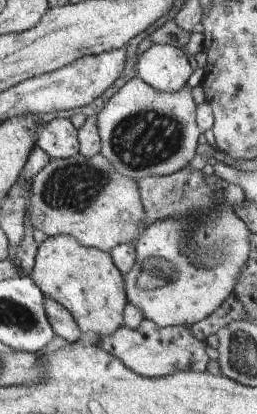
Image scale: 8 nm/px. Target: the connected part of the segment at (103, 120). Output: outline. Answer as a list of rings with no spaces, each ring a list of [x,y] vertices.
[[[138,76],[127,81],[99,111],[96,117],[96,129],[100,138],[100,153],[110,159],[118,173],[133,178],[135,181],[152,176],[167,176],[185,167],[197,149],[197,139],[201,127],[195,123],[195,101],[191,87],[185,85],[176,93],[159,92],[147,86]]]

